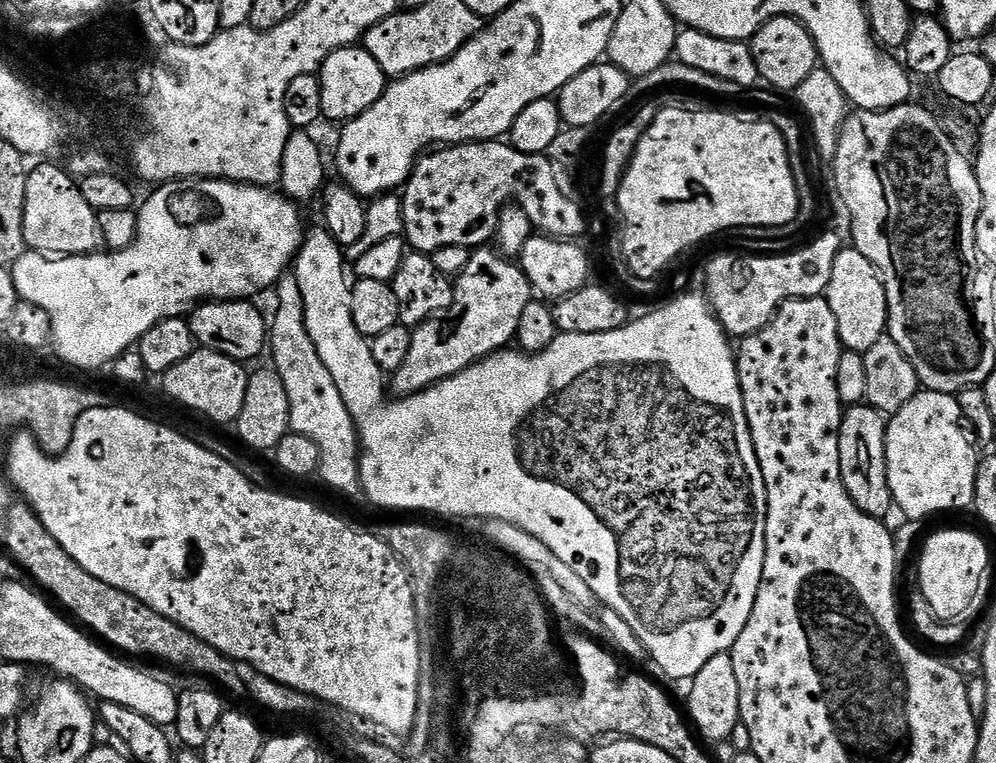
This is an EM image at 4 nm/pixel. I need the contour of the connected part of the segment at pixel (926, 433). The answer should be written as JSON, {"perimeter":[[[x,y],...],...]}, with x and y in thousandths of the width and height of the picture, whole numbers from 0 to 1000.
{"perimeter":[[[931,511],[921,514],[918,522],[914,522],[914,527],[910,527],[910,532],[906,532],[906,537],[899,540],[895,549],[891,552],[890,560],[892,564],[890,569],[890,616],[892,617],[892,630],[894,632],[894,642],[896,644],[896,654],[901,667],[905,666],[916,682],[928,682],[931,676],[938,675],[939,671],[960,671],[963,666],[975,667],[977,664],[980,654],[980,619],[984,615],[984,603],[982,602],[982,596],[980,598],[982,587],[974,575],[973,567],[966,554],[964,526],[957,515],[934,514]]]}

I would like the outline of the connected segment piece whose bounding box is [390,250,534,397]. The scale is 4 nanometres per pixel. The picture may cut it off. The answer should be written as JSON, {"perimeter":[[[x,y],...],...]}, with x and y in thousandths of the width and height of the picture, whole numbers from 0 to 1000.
{"perimeter":[[[494,328],[475,329],[470,337],[470,347],[461,362],[457,363],[454,400],[450,402],[449,409],[435,414],[427,425],[420,426],[414,435],[412,464],[408,464],[408,474],[404,474],[402,484],[393,494],[393,512],[395,509],[398,512],[395,515],[399,520],[425,514],[441,498],[447,498],[468,485],[473,477],[479,477],[489,467],[496,465],[497,461],[507,460],[517,447],[520,422],[524,422],[524,406],[528,406],[528,401],[535,397],[535,393],[534,376],[530,374],[526,355],[515,342],[506,341]]]}

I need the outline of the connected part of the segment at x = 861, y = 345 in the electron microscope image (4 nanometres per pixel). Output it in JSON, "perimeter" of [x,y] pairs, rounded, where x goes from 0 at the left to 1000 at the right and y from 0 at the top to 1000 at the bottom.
{"perimeter":[[[848,322],[843,326],[843,332],[837,338],[837,351],[833,354],[833,370],[829,392],[833,406],[837,406],[837,422],[841,425],[841,443],[844,452],[852,461],[868,463],[886,443],[892,433],[892,402],[890,401],[890,380],[888,371],[884,367],[884,360],[879,349],[861,329],[858,322]]]}

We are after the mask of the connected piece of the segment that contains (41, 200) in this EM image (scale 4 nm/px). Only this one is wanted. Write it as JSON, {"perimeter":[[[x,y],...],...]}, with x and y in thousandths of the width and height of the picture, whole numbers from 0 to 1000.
{"perimeter":[[[40,212],[29,224],[26,239],[26,265],[24,266],[24,317],[33,330],[42,330],[45,336],[63,338],[66,336],[87,336],[101,324],[99,282],[82,260],[79,240],[69,231],[63,219],[52,212]]]}

